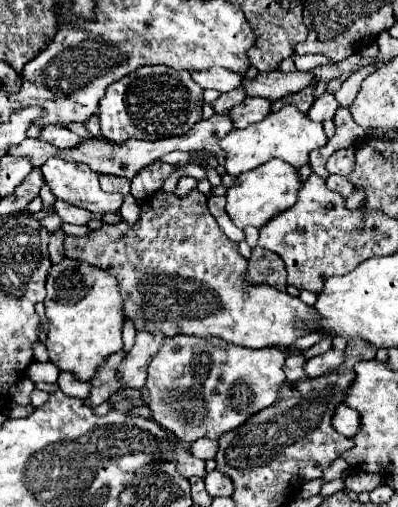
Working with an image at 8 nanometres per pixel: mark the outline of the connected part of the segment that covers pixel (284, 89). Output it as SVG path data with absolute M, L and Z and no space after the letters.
M269 72L269 74L257 74L253 80L243 78L243 86L247 90L247 96L261 96L267 100L279 100L287 94L295 94L309 86L313 82L313 72Z

